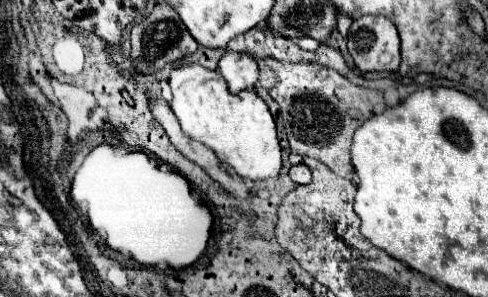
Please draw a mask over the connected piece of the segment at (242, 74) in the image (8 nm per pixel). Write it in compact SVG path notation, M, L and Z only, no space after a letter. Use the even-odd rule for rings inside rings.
M228 51L218 63L220 75L226 79L230 93L240 93L246 89L254 89L260 81L260 71L256 61L238 51Z

